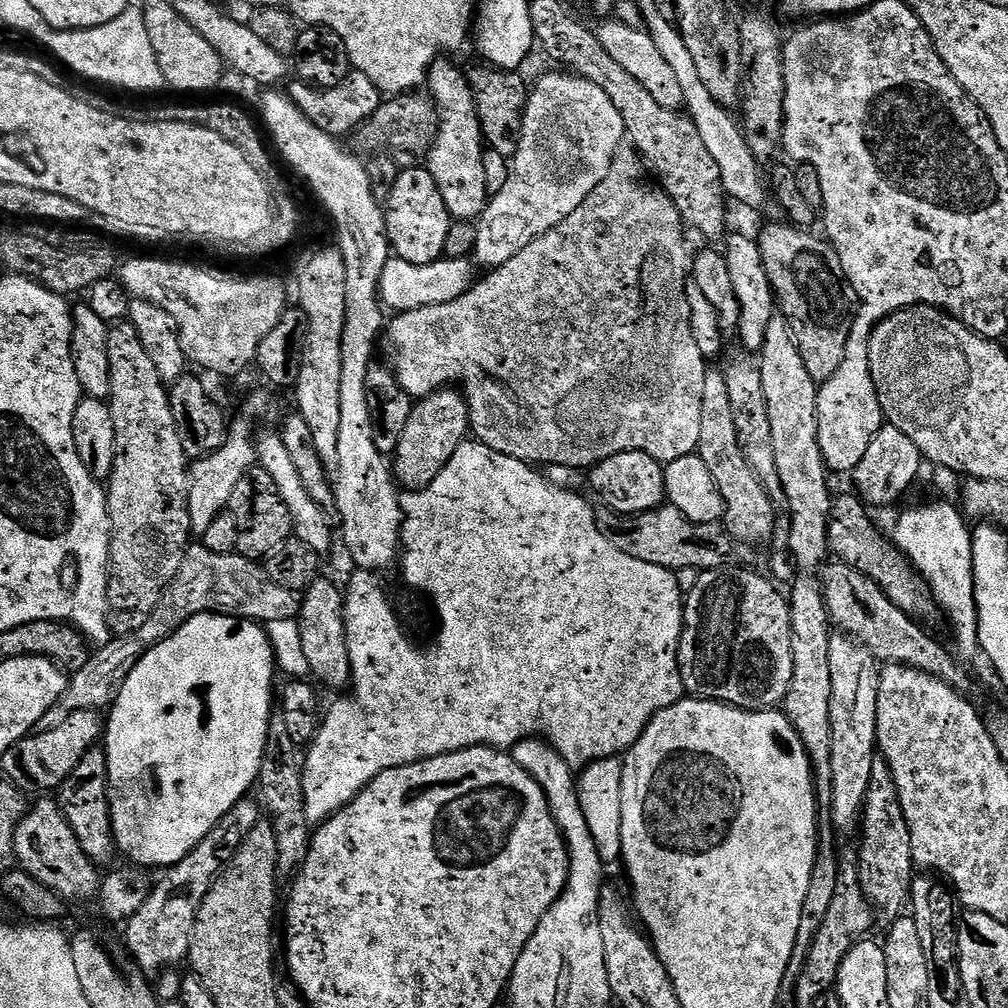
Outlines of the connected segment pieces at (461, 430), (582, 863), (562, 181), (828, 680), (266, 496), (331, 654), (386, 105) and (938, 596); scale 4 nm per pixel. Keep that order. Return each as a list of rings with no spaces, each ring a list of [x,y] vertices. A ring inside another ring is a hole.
[[[455,387],[439,389],[430,395],[417,399],[412,406],[410,418],[406,418],[406,427],[398,438],[398,446],[394,453],[394,477],[397,485],[408,490],[425,488],[454,458],[454,450],[465,443],[470,436],[468,419],[468,402],[463,391]]]
[[[539,738],[518,742],[510,749],[510,755],[514,762],[518,762],[518,766],[522,766],[522,770],[526,770],[526,774],[530,774],[530,778],[534,778],[534,782],[538,782],[538,786],[542,786],[542,794],[546,794],[546,802],[550,806],[554,822],[558,822],[568,847],[568,881],[558,902],[554,902],[548,912],[598,912],[602,891],[600,875],[606,870],[606,864],[598,856],[589,823],[582,812],[574,770],[562,758],[562,754],[558,754],[558,750]]]
[[[564,70],[552,71],[556,72],[546,73],[537,84],[531,85],[520,141],[516,153],[510,157],[506,186],[490,197],[476,224],[474,260],[477,265],[485,264],[488,270],[510,262],[510,258],[526,250],[534,238],[546,234],[546,230],[558,226],[558,222],[574,214],[574,210],[586,202],[590,190],[594,190],[594,186],[610,174],[610,166],[626,140],[622,114],[618,114],[614,102],[610,102],[602,86],[594,86],[594,82]]]
[[[804,576],[791,585],[790,592],[790,622],[792,623],[792,653],[794,654],[794,674],[790,682],[790,690],[784,695],[782,711],[788,721],[798,730],[802,742],[806,746],[808,756],[812,759],[812,778],[816,781],[816,802],[819,808],[816,826],[816,861],[814,870],[810,870],[810,886],[806,890],[806,899],[802,902],[802,918],[798,922],[798,938],[794,942],[792,957],[784,975],[784,988],[795,989],[796,980],[802,974],[806,958],[810,954],[810,946],[814,946],[814,934],[822,930],[822,922],[826,922],[826,913],[830,910],[830,902],[834,902],[834,893],[840,877],[841,861],[836,860],[836,843],[838,837],[836,829],[832,827],[832,770],[830,766],[830,746],[832,745],[832,731],[830,730],[830,696],[832,694],[833,677],[830,674],[830,638],[834,635],[834,625],[828,618],[828,607],[824,601],[824,589],[821,581],[812,576]]]
[[[261,466],[250,469],[238,481],[238,486],[234,486],[231,512],[232,520],[236,523],[235,551],[241,556],[247,556],[249,560],[259,561],[271,556],[293,535],[290,512],[282,500],[282,494],[279,493],[274,478]]]
[[[313,579],[304,589],[300,600],[298,617],[303,653],[309,663],[309,670],[313,677],[317,676],[328,688],[349,687],[352,679],[350,654],[346,642],[346,626],[344,625],[345,593],[336,584],[328,580]]]
[[[396,94],[385,99],[371,118],[354,133],[355,151],[360,154],[383,154],[394,158],[400,169],[417,167],[432,148],[432,139],[438,131],[436,106],[427,95]]]
[[[935,502],[925,508],[908,508],[896,520],[896,536],[900,539],[898,548],[906,557],[907,563],[928,582],[931,599],[940,603],[942,611],[952,623],[952,632],[956,635],[956,644],[964,652],[976,652],[978,638],[978,609],[974,594],[974,574],[972,573],[972,532],[969,521],[963,511],[952,502]]]

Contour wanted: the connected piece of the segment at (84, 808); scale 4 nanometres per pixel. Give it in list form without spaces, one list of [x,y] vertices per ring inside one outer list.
[[[97,746],[82,754],[82,762],[74,766],[70,778],[66,778],[66,782],[59,786],[58,803],[66,822],[70,822],[70,828],[74,830],[74,836],[78,838],[78,844],[82,846],[86,858],[93,860],[97,866],[115,865],[118,860],[118,849],[112,833],[108,797],[108,754],[103,747]]]

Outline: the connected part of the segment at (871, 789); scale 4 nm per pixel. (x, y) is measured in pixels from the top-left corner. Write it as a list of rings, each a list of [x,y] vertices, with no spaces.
[[[877,758],[874,770],[870,770],[870,786],[866,790],[862,813],[862,832],[863,828],[864,841],[860,844],[860,860],[858,859],[860,885],[872,903],[879,923],[881,920],[881,925],[887,926],[902,915],[909,903],[914,865],[910,826],[906,822],[906,814],[902,814],[902,802],[898,798],[894,774],[883,758]]]

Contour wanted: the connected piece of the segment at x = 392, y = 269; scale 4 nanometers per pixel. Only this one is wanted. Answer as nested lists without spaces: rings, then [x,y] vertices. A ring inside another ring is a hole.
[[[399,258],[389,259],[388,265],[382,270],[380,279],[380,299],[385,309],[393,313],[413,312],[422,306],[442,306],[446,302],[454,302],[468,289],[473,287],[474,264],[471,259],[449,260],[441,258],[433,264],[411,264]]]

